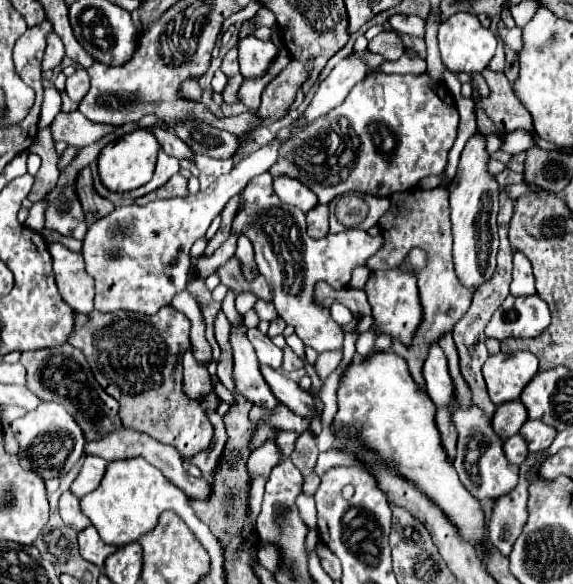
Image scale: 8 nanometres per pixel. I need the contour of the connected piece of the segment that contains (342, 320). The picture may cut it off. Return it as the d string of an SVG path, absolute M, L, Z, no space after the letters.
M338 302L332 304L332 318L334 318L340 326L352 322L352 314L350 314L350 310L348 310L344 304L338 304Z

